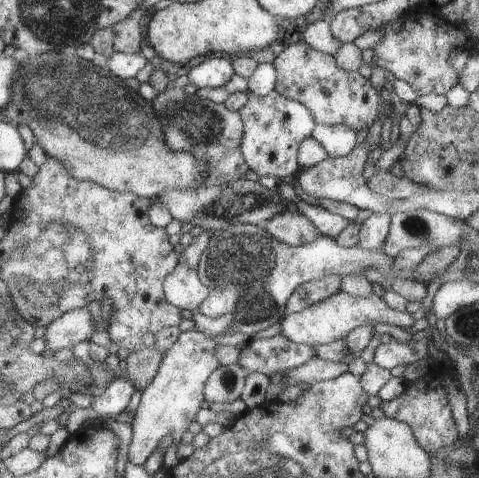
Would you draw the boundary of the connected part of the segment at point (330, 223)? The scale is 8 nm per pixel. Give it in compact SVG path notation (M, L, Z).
M298 198L290 204L295 210L304 214L318 228L322 235L336 237L347 228L351 221L341 215L331 213L318 205L308 204Z

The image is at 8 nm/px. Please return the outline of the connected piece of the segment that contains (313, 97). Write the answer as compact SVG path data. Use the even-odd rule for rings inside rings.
M300 41L285 48L272 63L277 76L276 92L307 106L317 123L344 123L358 131L370 128L377 120L382 122L386 115L392 120L392 126L396 119L400 119L393 104L385 104L369 78L358 71L345 71L336 62L335 55L316 50Z

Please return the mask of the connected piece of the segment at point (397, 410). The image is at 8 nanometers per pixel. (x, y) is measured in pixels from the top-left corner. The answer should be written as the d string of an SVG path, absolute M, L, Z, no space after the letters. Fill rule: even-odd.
M434 362L430 372L426 374L426 379L425 376L422 376L422 378L408 382L406 390L398 398L394 398L392 401L382 401L379 405L384 412L384 416L408 423L408 426L412 427L420 446L423 446L423 449L430 454L436 454L438 450L448 448L457 440L458 431L452 417L448 394L446 394L443 384L438 385L438 375L442 375L444 380L445 376L450 373L450 369L440 367L438 362ZM426 380L430 380L430 382Z

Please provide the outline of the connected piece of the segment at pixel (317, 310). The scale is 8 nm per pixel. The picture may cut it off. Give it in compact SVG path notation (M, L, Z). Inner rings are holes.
M340 290L331 297L308 306L307 309L297 313L288 313L281 322L281 335L291 339L292 342L307 344L315 347L325 345L329 342L339 341L346 338L353 330L359 326L368 326L368 322L384 322L394 324L400 328L410 328L415 322L414 316L407 311L397 311L386 300L375 293L366 297L357 297Z

